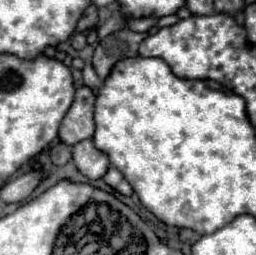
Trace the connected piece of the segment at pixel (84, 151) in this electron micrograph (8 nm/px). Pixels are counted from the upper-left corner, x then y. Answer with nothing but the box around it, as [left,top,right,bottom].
[72,139,108,179]

